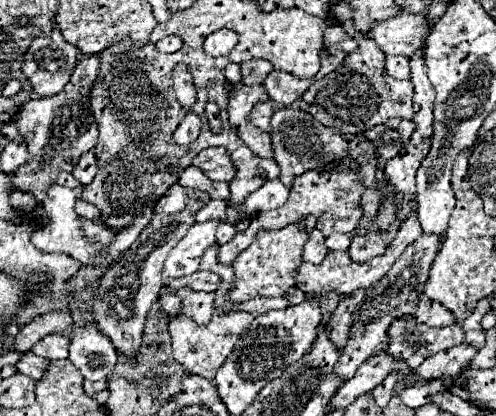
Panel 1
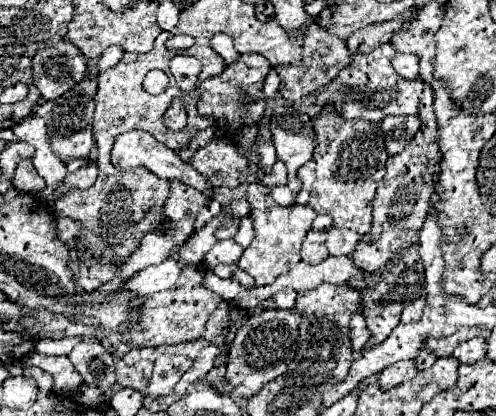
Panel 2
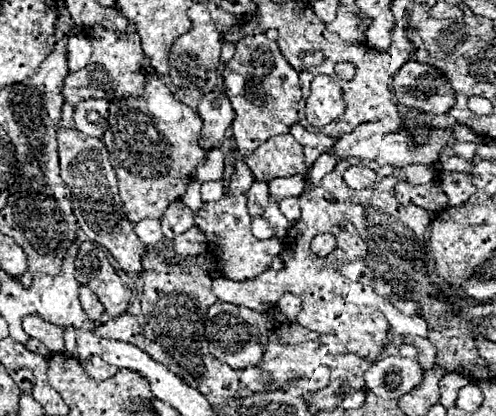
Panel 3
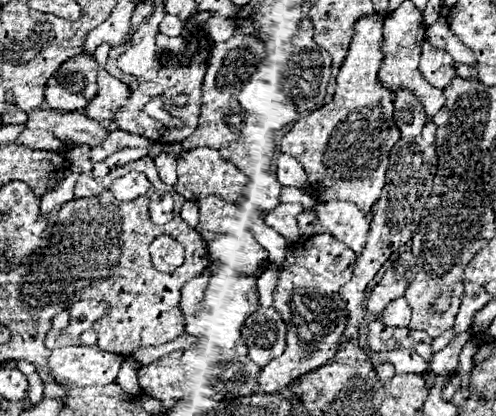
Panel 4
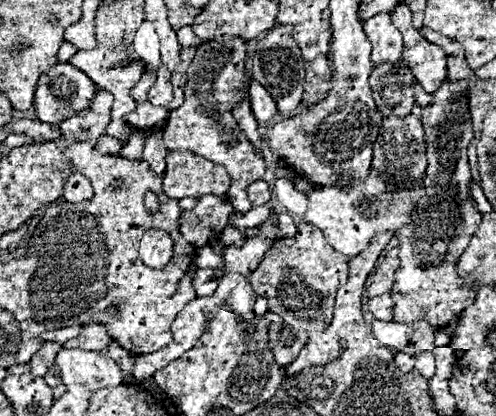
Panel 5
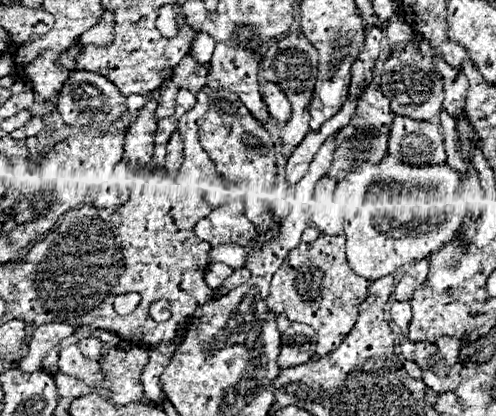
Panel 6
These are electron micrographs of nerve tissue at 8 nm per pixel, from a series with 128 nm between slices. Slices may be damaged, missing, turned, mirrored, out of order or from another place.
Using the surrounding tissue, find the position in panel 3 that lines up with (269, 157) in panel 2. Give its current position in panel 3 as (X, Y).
(229, 147)

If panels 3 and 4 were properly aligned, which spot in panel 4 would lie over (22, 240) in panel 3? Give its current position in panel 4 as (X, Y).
(469, 250)

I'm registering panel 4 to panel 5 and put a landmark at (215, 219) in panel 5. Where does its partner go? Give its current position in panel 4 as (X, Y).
(226, 227)

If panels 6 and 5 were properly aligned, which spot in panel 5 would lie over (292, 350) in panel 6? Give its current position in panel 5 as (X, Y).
(290, 345)

